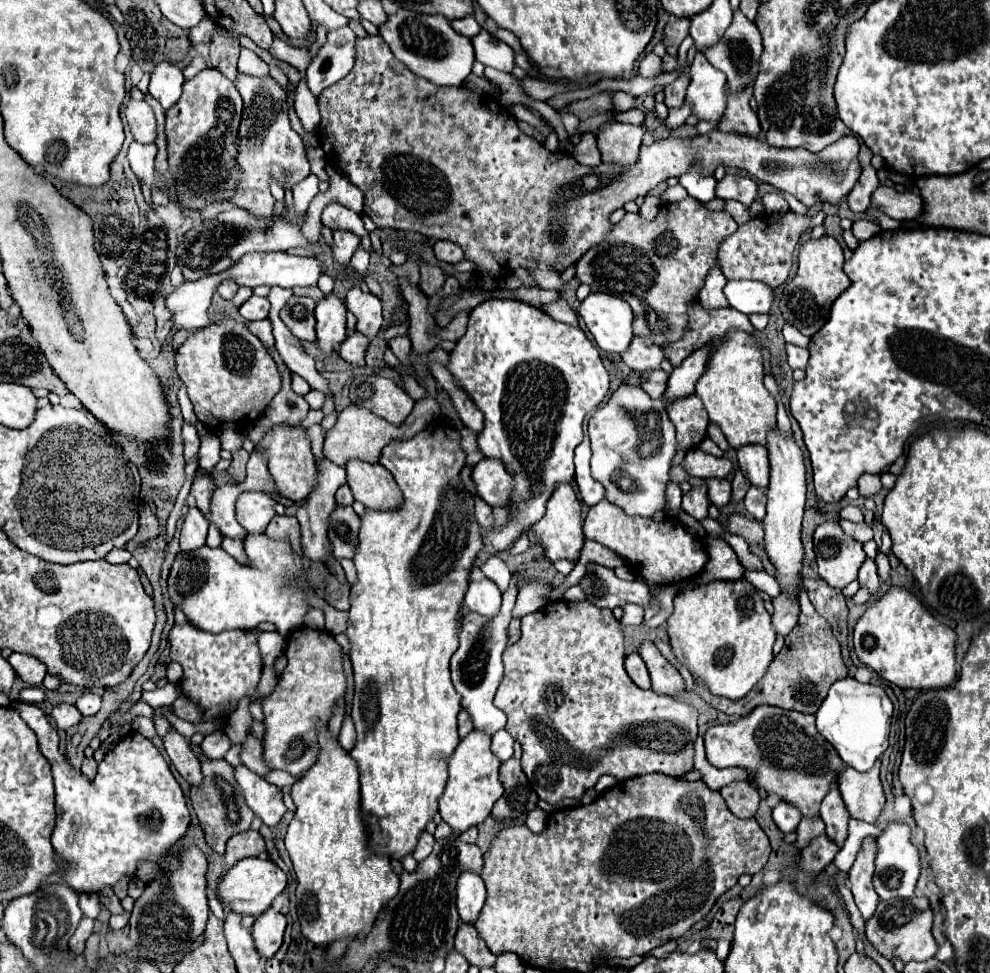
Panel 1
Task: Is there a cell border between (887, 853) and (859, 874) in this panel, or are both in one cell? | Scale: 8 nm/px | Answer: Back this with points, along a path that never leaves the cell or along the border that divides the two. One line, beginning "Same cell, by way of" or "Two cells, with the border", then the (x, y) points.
Two cells, with the border (875, 838), (877, 843), (877, 855), (875, 858), (875, 873), (873, 878), (873, 884), (874, 889), (876, 890), (876, 893), (880, 896), (881, 900)

